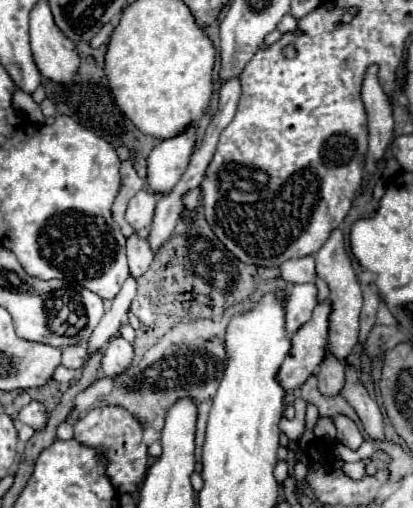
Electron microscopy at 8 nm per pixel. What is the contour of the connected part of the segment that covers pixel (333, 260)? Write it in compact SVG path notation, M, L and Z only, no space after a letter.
M334 230L332 236L328 238L328 242L314 254L316 258L316 272L322 280L326 280L326 284L330 286L330 328L328 328L328 340L330 340L330 352L340 358L346 360L354 348L354 344L358 342L358 316L362 310L362 292L360 286L356 282L356 274L352 268L350 258L346 256L346 248L344 248L344 236L342 230Z

